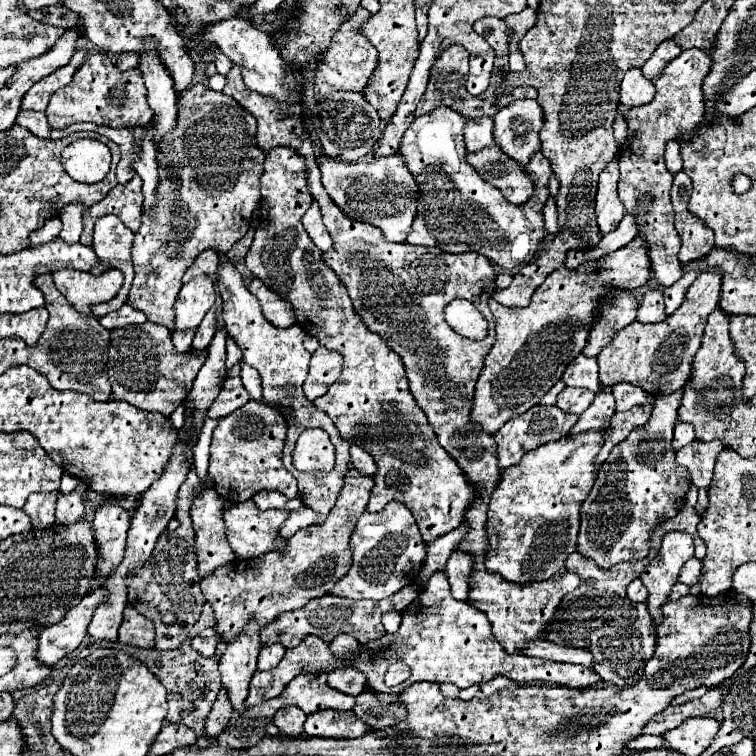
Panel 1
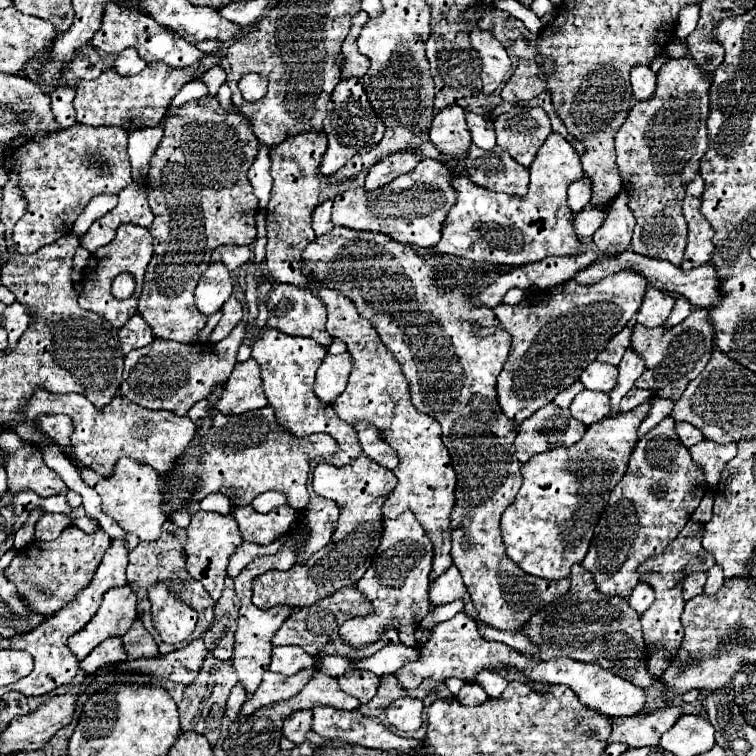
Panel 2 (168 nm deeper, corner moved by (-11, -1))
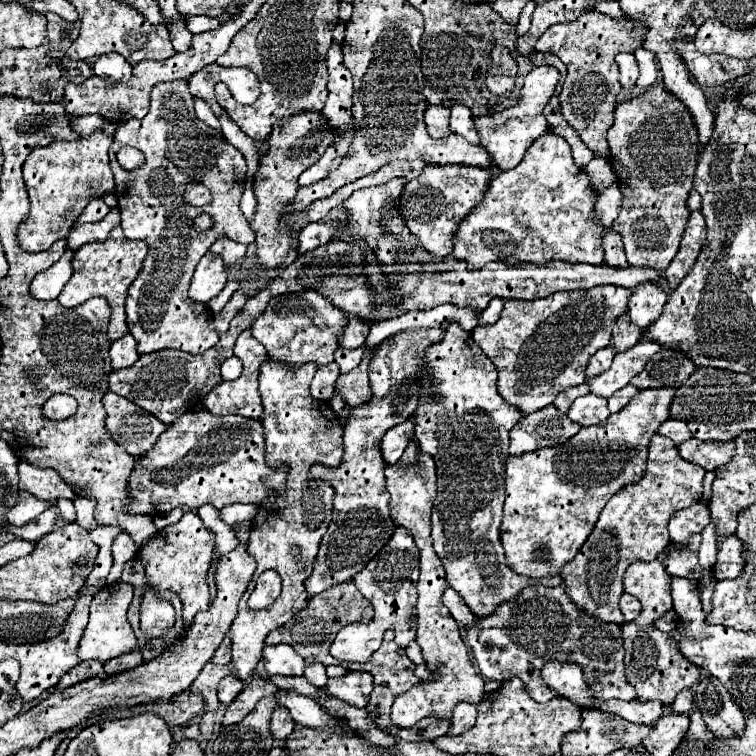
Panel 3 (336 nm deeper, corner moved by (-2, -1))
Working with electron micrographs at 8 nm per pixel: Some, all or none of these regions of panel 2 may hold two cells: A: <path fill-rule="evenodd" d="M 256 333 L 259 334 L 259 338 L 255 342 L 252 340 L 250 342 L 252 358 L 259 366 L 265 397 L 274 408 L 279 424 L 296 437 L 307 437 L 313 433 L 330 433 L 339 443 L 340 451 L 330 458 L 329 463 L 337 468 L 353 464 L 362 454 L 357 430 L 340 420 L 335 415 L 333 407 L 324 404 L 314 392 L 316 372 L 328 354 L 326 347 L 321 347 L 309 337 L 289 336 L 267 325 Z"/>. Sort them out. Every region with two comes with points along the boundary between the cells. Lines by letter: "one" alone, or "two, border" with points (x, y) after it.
A: one

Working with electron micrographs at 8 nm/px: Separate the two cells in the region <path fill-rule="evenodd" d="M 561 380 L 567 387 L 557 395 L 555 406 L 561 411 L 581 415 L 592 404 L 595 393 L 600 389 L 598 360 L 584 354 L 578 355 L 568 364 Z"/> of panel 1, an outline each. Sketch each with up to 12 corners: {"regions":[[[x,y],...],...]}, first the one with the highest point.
{"regions":[[[584,354],[568,364],[567,387],[595,394],[601,385],[598,360]],[[565,387],[555,406],[579,416],[592,404],[594,392]]]}

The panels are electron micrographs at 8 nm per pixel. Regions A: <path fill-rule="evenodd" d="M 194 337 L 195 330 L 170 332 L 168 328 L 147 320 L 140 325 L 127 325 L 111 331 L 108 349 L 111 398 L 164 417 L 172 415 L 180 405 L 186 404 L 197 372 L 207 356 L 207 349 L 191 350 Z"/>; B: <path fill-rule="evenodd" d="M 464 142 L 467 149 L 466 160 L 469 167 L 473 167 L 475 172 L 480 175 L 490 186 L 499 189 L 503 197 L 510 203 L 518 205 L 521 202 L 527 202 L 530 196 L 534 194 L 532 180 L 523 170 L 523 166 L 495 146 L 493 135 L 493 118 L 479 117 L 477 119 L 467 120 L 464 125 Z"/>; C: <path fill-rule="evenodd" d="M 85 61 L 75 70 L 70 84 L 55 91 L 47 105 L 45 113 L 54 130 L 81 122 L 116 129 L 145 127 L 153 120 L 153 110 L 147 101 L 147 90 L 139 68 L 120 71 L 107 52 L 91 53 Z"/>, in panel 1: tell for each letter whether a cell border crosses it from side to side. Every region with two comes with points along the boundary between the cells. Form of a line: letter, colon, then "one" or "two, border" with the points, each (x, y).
A: two, border (171, 332), (170, 338), (173, 346), (179, 352), (190, 350)
B: two, border (494, 146), (484, 146), (467, 152)
C: one

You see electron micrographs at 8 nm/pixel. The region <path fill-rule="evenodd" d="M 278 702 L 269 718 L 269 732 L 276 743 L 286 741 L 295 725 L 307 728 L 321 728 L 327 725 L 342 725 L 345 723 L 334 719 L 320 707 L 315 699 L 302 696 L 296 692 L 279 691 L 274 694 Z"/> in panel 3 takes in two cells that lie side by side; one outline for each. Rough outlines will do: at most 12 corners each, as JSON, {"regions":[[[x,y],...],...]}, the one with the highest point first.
{"regions":[[[296,692],[274,694],[295,725],[321,728],[345,723],[315,699]],[[280,705],[268,725],[276,743],[286,741],[295,728],[290,712]]]}

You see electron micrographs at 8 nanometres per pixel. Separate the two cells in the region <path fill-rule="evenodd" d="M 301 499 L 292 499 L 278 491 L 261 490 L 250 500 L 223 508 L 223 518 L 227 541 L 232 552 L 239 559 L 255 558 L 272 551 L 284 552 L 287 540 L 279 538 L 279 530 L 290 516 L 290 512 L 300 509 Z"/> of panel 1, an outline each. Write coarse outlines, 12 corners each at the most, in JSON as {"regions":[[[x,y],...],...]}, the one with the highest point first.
{"regions":[[[261,490],[252,501],[258,509],[294,511],[303,506],[278,491]],[[252,498],[225,506],[227,541],[239,559],[284,552],[290,512]]]}

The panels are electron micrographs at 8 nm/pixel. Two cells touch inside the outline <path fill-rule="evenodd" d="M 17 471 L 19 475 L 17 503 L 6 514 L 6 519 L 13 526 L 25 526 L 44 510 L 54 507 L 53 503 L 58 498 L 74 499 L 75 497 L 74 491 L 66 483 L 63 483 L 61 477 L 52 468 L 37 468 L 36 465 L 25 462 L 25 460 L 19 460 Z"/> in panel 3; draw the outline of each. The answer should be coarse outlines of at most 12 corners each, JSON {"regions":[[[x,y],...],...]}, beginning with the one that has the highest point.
{"regions":[[[25,460],[17,467],[19,490],[54,503],[74,491],[52,468]],[[26,490],[18,491],[17,503],[6,519],[13,526],[25,526],[48,508]]]}

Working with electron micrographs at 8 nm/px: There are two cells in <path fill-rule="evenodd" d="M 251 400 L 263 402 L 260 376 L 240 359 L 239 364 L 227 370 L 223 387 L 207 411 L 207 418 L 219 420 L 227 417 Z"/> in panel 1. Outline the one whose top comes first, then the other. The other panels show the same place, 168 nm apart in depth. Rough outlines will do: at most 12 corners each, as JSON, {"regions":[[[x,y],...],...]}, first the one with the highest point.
{"regions":[[[240,359],[241,379],[251,400],[263,402],[260,376]],[[240,364],[227,370],[223,387],[207,411],[219,420],[251,401]]]}

